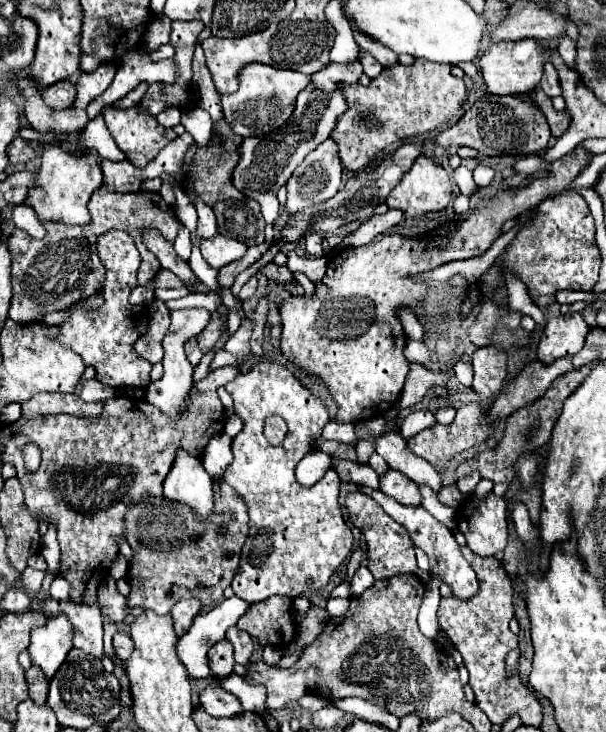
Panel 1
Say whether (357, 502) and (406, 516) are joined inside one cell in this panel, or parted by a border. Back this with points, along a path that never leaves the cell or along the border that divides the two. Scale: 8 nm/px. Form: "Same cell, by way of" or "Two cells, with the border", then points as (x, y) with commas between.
Two cells, with the border (360, 490), (369, 495), (369, 497), (372, 497), (385, 510), (387, 515), (398, 521), (409, 532), (411, 541), (415, 546)

